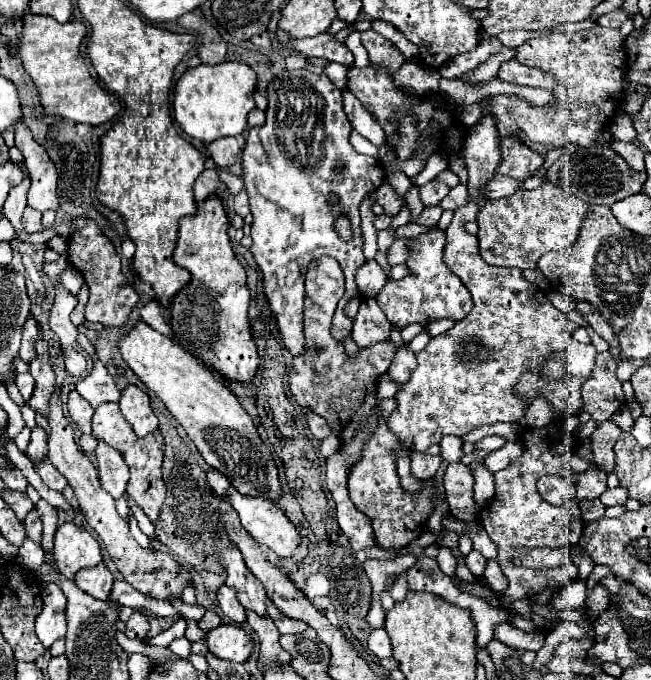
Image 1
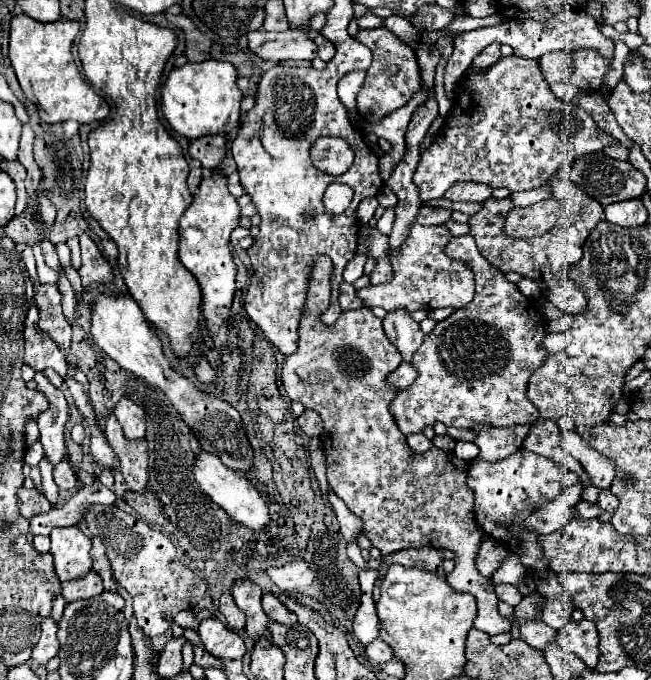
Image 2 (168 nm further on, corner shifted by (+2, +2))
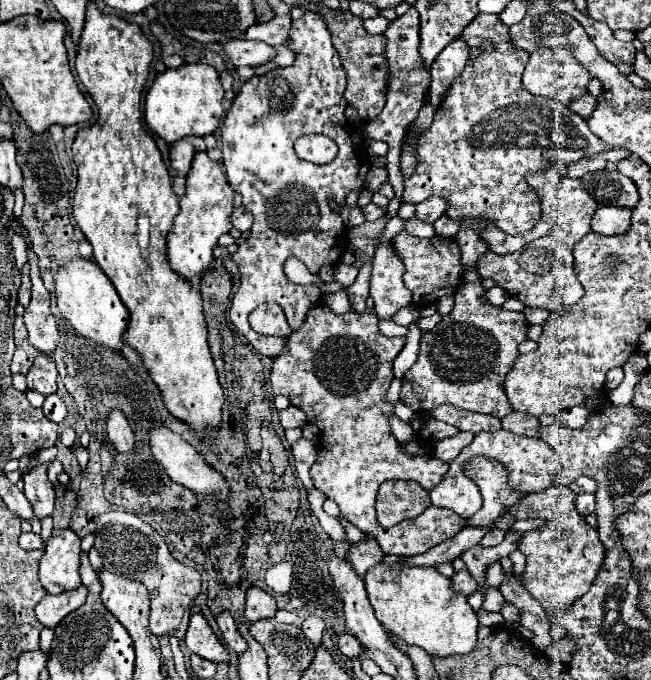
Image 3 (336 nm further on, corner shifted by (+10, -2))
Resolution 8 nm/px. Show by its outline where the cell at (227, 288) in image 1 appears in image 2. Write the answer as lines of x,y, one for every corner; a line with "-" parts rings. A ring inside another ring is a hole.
213,171
211,177
203,177
199,191
193,195
193,203
179,221
179,259
187,271
195,275
201,287
201,307
207,321
207,331
213,335
215,347
227,341
227,317
235,293
237,267
231,259
229,235
239,225
237,199
227,189
227,177
223,171

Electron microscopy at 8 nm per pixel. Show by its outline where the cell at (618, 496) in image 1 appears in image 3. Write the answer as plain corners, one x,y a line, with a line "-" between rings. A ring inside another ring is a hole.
581,493
581,495
577,495
575,505
577,505
577,511
579,511
581,515
589,515
589,513
595,511
595,495
591,495
591,493

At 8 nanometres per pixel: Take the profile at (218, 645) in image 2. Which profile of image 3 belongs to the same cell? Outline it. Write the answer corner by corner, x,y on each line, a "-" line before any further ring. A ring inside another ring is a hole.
201,613
191,615
191,621
185,633
185,645
191,653
213,663
221,663
221,661
229,663
231,659
227,647
221,645
221,641
217,639
217,635
213,633
213,629
209,627
209,623

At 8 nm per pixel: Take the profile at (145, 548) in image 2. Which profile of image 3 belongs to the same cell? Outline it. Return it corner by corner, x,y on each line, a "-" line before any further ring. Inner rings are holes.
107,511
97,517
95,525
95,549
103,559
107,571
115,571
127,575
139,583
143,583
151,597
151,617
149,631
157,637
169,635
181,623
185,609
201,591
201,573
193,567
179,563
159,533
139,519
133,513
125,511

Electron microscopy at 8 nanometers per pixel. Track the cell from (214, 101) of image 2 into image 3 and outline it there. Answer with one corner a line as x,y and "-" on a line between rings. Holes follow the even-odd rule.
205,63
181,65
177,69
165,69
161,75
157,75
157,79
153,81
153,85
149,87
147,97
145,97
145,122
152,133
165,139
167,143
175,143
175,141
189,137
189,135
199,135
199,137
211,135
219,129
223,117
225,117
225,109
223,109
223,87
219,81
219,73
215,67
205,65

